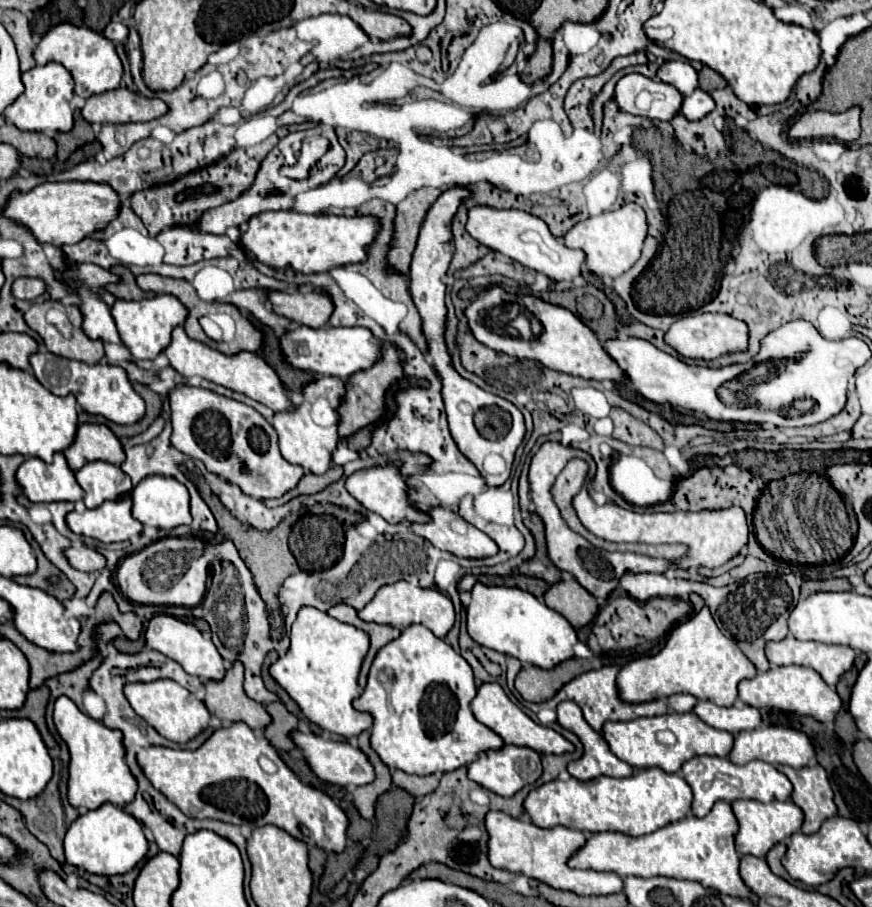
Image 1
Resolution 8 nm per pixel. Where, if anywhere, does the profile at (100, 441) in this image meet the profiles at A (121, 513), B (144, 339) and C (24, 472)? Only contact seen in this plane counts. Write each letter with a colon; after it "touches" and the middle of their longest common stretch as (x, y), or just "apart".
A: apart
B: apart
C: touches (67, 463)

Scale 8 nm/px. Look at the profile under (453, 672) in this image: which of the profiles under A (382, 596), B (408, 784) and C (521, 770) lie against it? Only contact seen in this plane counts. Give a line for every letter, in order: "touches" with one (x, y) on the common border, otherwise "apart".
A: touches (424, 627)
B: touches (414, 774)
C: touches (483, 751)

